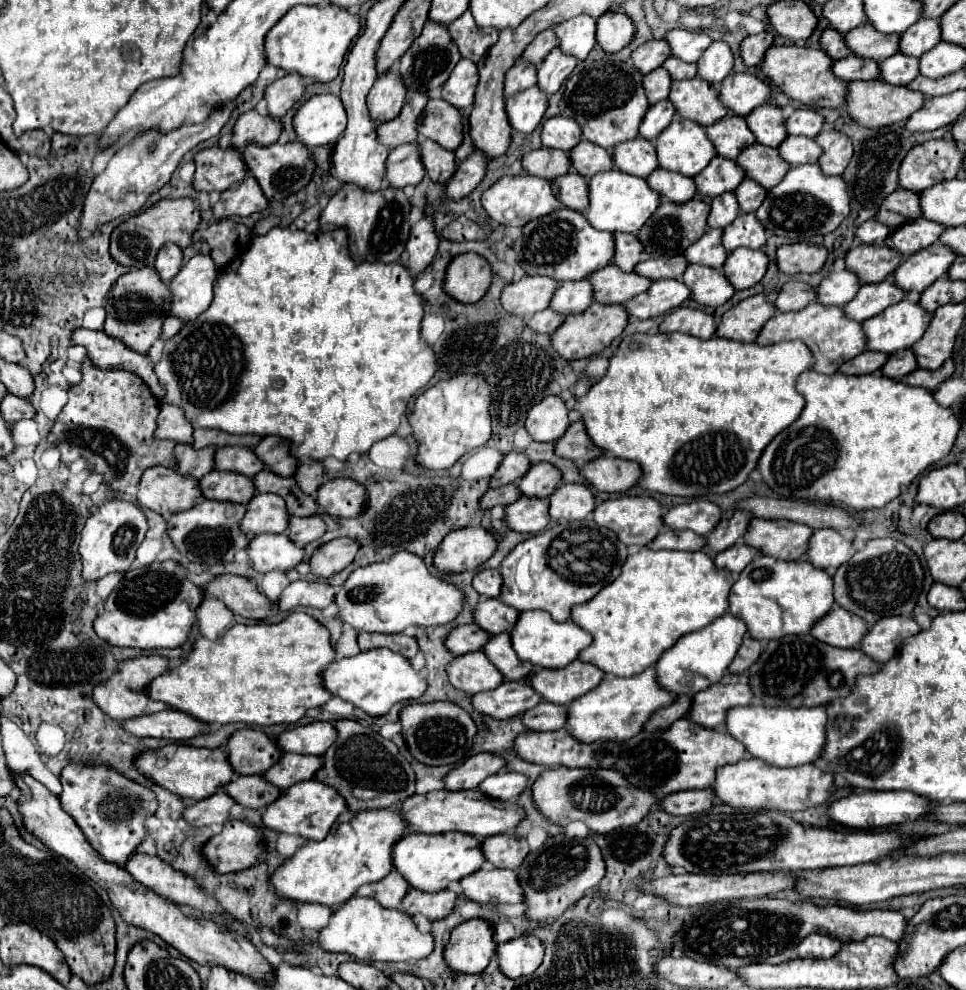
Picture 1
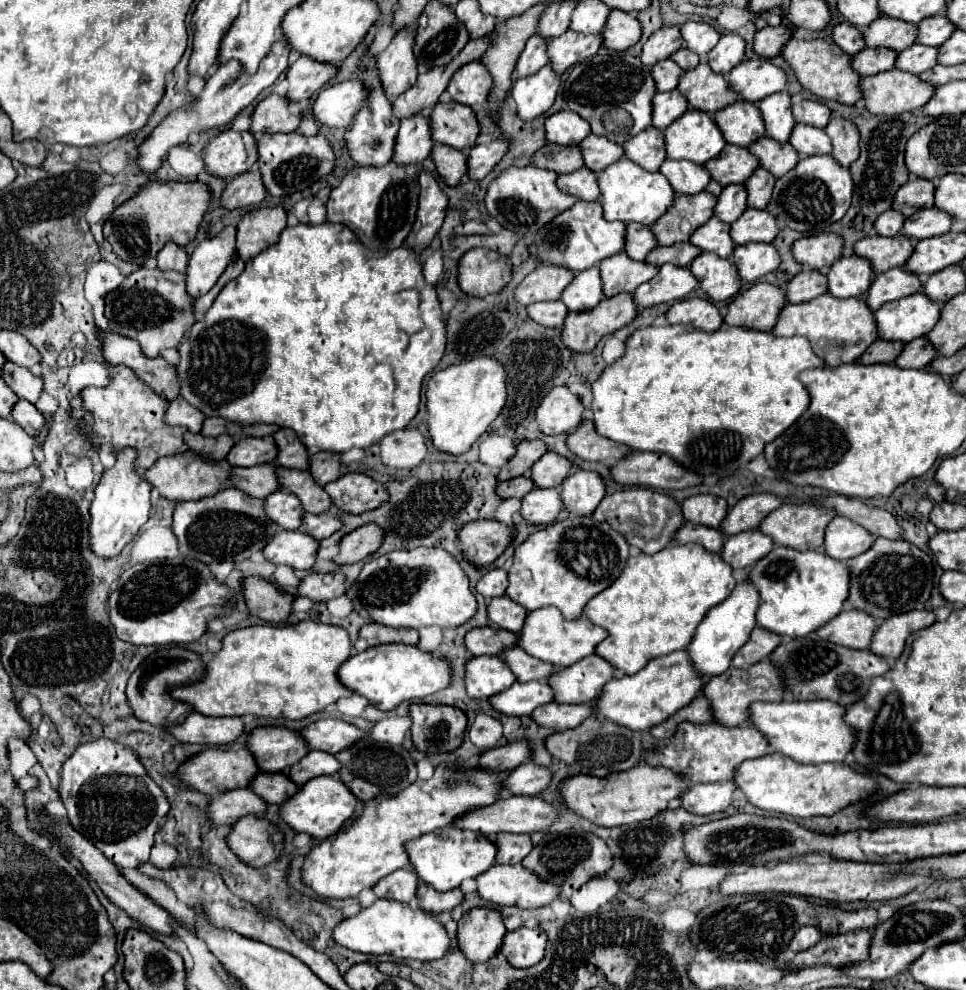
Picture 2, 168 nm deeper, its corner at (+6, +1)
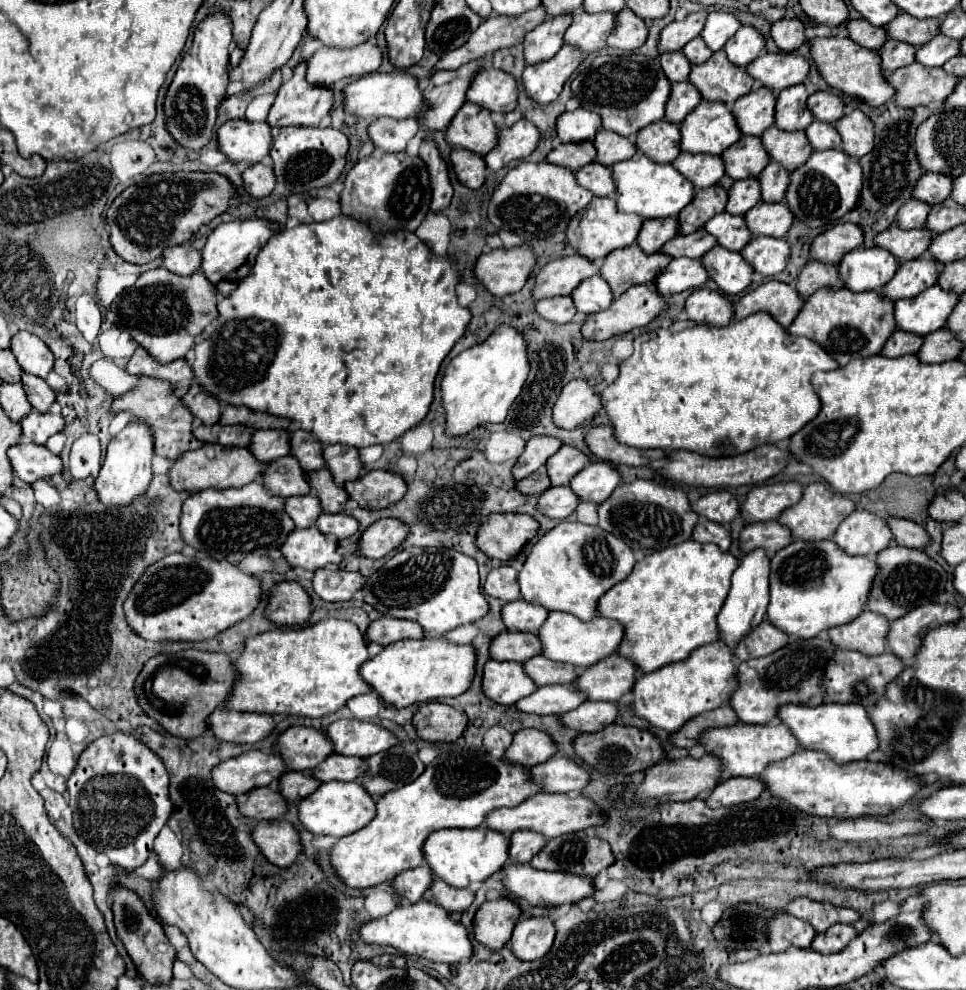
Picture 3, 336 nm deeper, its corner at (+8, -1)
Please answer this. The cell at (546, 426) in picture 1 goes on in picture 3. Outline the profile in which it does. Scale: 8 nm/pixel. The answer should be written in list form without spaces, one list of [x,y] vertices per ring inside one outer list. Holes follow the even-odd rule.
[[[572,380],[562,388],[554,404],[552,422],[562,430],[574,430],[590,422],[600,408],[600,394],[586,380]]]

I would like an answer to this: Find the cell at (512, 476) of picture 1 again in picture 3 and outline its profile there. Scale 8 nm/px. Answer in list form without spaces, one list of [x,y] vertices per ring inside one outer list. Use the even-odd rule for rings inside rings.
[[[534,436],[526,442],[526,448],[522,452],[522,456],[518,458],[518,462],[512,468],[512,474],[516,480],[522,480],[526,476],[530,476],[532,472],[536,472],[540,466],[546,464],[546,460],[562,446],[562,442],[558,442],[558,438],[550,438],[550,436]]]

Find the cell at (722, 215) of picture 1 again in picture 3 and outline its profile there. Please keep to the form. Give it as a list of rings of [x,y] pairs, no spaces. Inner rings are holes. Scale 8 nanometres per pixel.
[[[746,178],[746,180],[736,180],[732,188],[728,190],[728,204],[726,212],[732,216],[742,216],[746,214],[752,206],[760,202],[760,186],[756,178]]]

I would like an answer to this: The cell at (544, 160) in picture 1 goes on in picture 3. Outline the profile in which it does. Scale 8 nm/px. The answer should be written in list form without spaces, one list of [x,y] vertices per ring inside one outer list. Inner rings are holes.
[[[574,142],[574,144],[560,144],[556,146],[548,156],[546,162],[556,164],[556,166],[566,166],[570,170],[580,170],[582,166],[594,162],[596,150],[592,142]]]

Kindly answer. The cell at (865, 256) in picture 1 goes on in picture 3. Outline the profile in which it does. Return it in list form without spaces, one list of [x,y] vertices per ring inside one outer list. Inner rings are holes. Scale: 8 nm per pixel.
[[[890,226],[888,230],[884,230],[874,238],[874,246],[888,250],[898,262],[908,262],[908,260],[920,258],[930,246],[930,240],[932,240],[932,234],[924,228],[898,230],[896,226]]]

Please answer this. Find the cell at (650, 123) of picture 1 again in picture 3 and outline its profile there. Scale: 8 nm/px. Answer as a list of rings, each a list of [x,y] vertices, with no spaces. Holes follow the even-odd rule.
[[[690,82],[672,84],[664,118],[672,124],[680,124],[686,118],[686,114],[692,112],[700,102],[702,102],[702,96]]]

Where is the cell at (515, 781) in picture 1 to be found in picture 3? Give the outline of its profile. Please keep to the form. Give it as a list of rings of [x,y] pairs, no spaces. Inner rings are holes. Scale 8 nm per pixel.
[[[552,756],[550,760],[530,768],[530,780],[542,786],[542,792],[580,792],[588,782],[588,772],[566,756]]]

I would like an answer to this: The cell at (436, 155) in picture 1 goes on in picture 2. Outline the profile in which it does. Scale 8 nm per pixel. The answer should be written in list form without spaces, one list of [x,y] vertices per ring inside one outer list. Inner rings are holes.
[[[434,146],[432,158],[438,174],[448,186],[456,186],[468,174],[468,158],[452,146]]]

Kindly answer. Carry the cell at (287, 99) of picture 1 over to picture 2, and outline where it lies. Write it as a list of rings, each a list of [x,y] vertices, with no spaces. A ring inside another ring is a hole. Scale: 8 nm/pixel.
[[[302,56],[288,68],[286,80],[290,86],[286,96],[290,100],[306,100],[320,92],[336,76],[336,72],[338,64],[320,64],[308,56]]]

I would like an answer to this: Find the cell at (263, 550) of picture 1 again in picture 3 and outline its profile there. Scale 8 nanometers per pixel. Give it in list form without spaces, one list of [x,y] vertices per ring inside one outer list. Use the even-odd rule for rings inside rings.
[[[316,526],[304,530],[292,530],[286,542],[282,544],[280,552],[288,560],[292,568],[304,570],[318,570],[326,564],[338,564],[342,556],[336,552],[336,542],[326,542],[326,536],[316,530]]]

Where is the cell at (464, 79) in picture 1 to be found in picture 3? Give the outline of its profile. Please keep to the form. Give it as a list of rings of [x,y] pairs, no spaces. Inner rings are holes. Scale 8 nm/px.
[[[480,68],[466,90],[466,100],[490,112],[510,112],[516,108],[516,80],[502,70]]]

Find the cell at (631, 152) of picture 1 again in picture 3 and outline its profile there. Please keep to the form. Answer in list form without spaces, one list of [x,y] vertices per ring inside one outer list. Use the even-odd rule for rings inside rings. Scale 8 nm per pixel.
[[[658,120],[658,122],[642,128],[636,134],[634,146],[642,156],[650,158],[652,162],[668,164],[680,154],[680,150],[678,150],[678,126],[674,126],[666,120]]]

